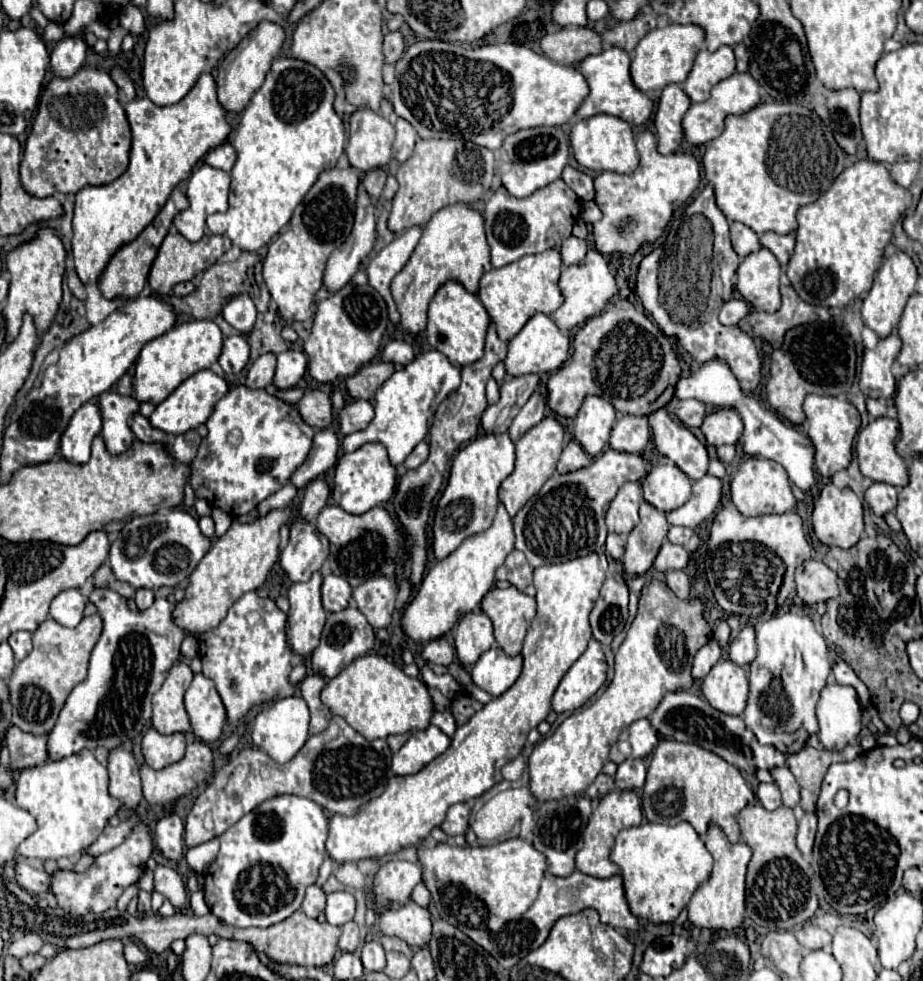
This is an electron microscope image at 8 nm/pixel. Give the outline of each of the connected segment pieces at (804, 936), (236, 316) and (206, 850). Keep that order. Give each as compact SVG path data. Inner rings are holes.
M806 923L804 927L796 929L796 939L800 941L802 947L806 947L808 951L816 951L816 949L826 949L832 941L830 933L826 933L824 929L818 929L810 923Z
M240 295L240 297L232 297L224 309L222 309L222 317L234 327L238 329L242 335L246 335L246 331L254 331L254 323L256 323L256 307L252 303L252 299L248 295Z
M212 839L212 841L206 841L202 845L196 845L196 847L188 849L186 851L186 861L194 871L204 873L208 869L208 865L214 863L216 855L218 855L218 839Z

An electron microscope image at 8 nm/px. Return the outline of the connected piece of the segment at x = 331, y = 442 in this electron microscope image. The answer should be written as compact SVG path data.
M318 429L306 461L296 469L290 483L296 489L302 489L306 483L328 471L336 463L336 455L338 455L338 435L334 433L334 429Z

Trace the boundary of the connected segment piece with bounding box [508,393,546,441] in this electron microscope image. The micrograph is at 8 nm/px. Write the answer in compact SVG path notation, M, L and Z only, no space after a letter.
M534 393L528 403L520 409L520 413L514 417L508 435L512 441L518 441L526 431L530 431L534 425L538 425L544 419L546 401L540 397L540 393Z

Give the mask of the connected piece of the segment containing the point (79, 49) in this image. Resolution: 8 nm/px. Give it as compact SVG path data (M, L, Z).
M70 35L70 37L60 39L56 43L56 47L52 49L50 69L58 77L74 75L82 67L82 63L84 63L86 49L88 49L88 45L84 43L82 35Z

